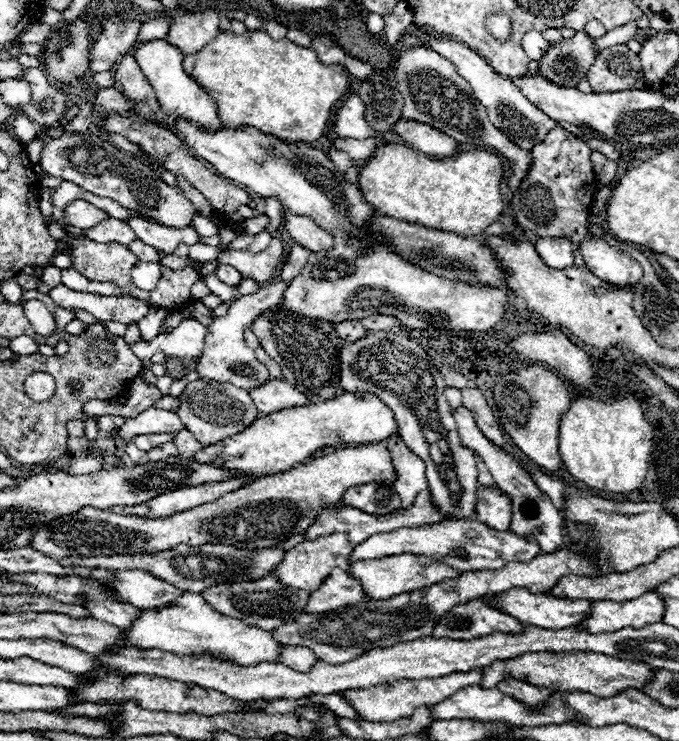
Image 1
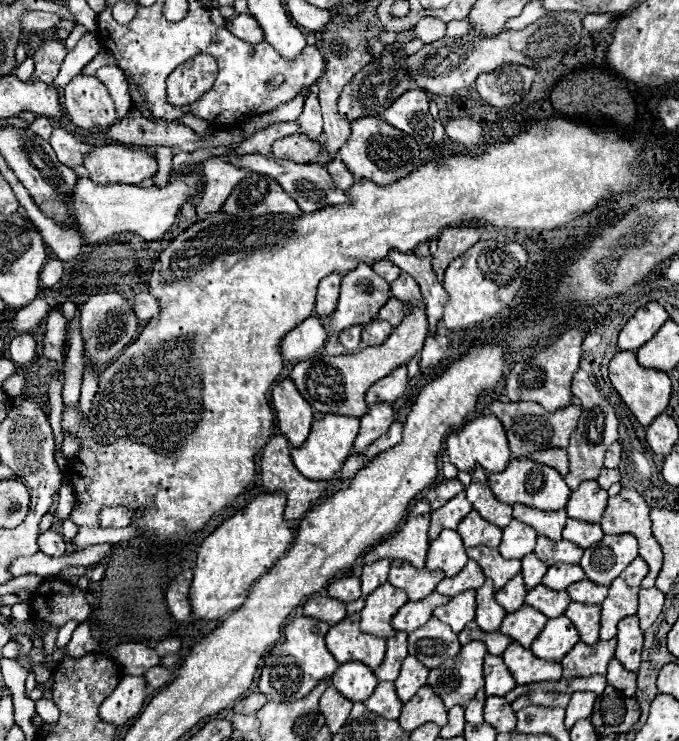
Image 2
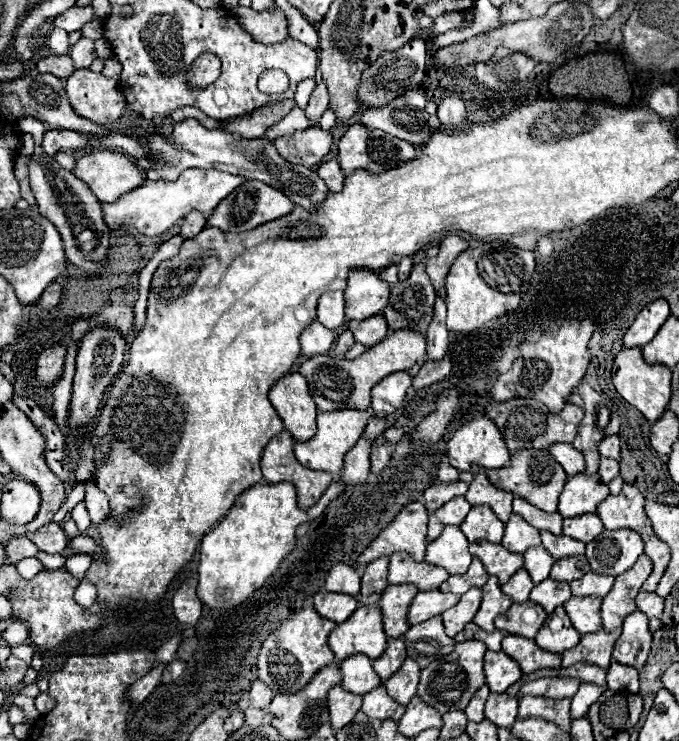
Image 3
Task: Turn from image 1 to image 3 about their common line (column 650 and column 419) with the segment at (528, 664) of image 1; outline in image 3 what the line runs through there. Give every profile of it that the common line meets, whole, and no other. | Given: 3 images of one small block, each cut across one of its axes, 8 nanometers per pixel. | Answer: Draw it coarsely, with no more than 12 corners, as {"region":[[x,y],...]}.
{"region":[[407,657],[382,686],[390,698],[408,704],[416,694],[420,666]]}

